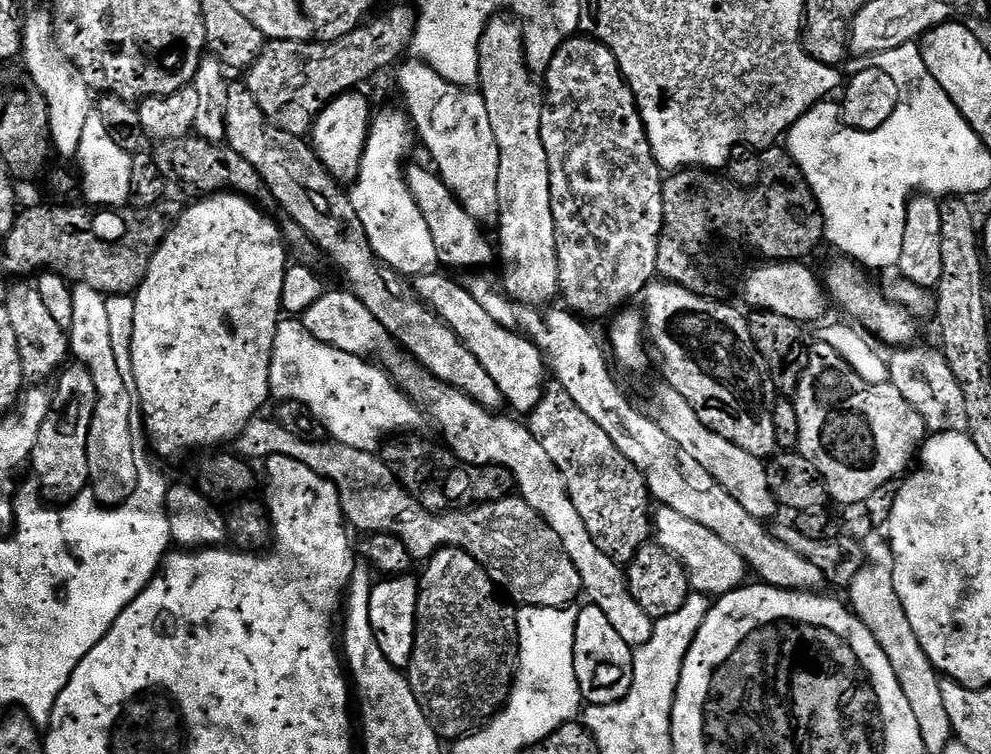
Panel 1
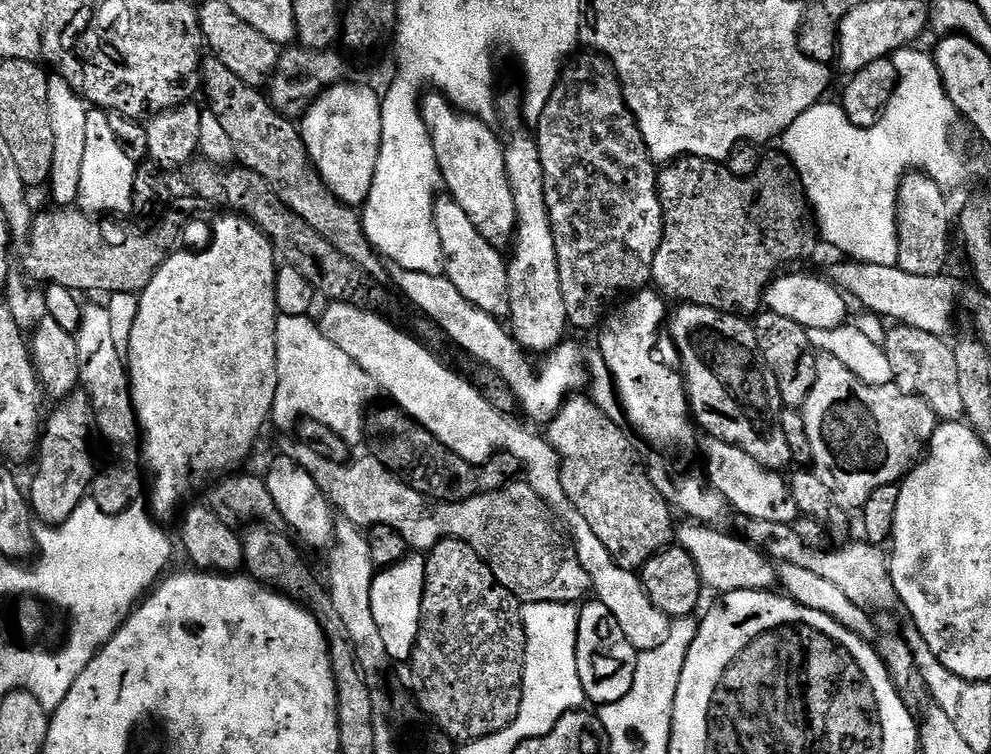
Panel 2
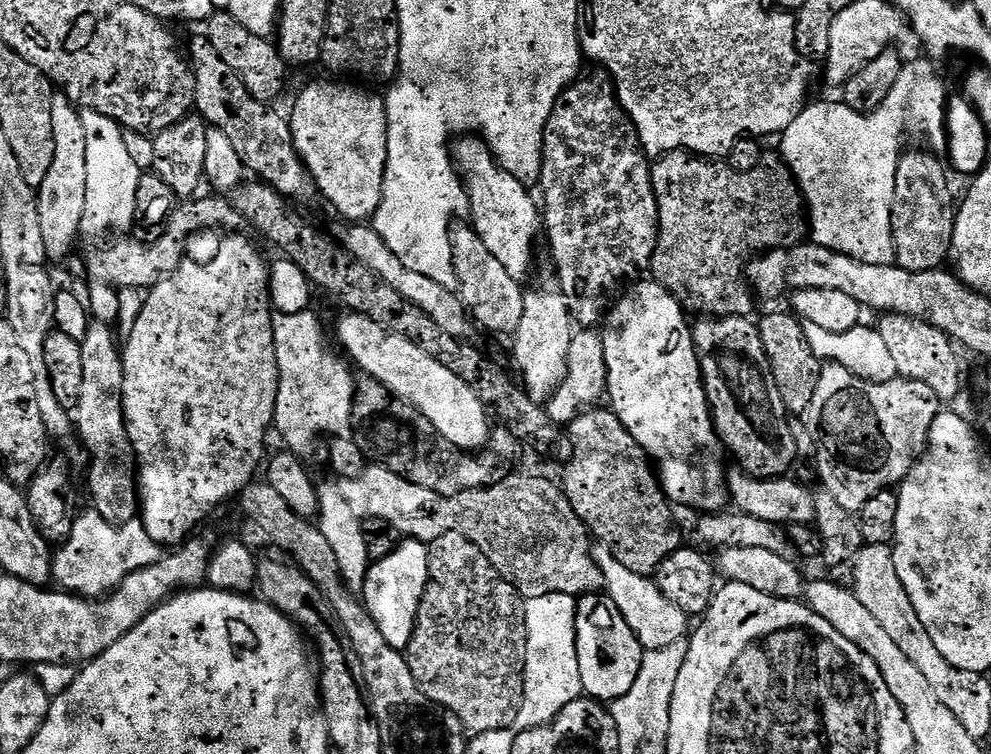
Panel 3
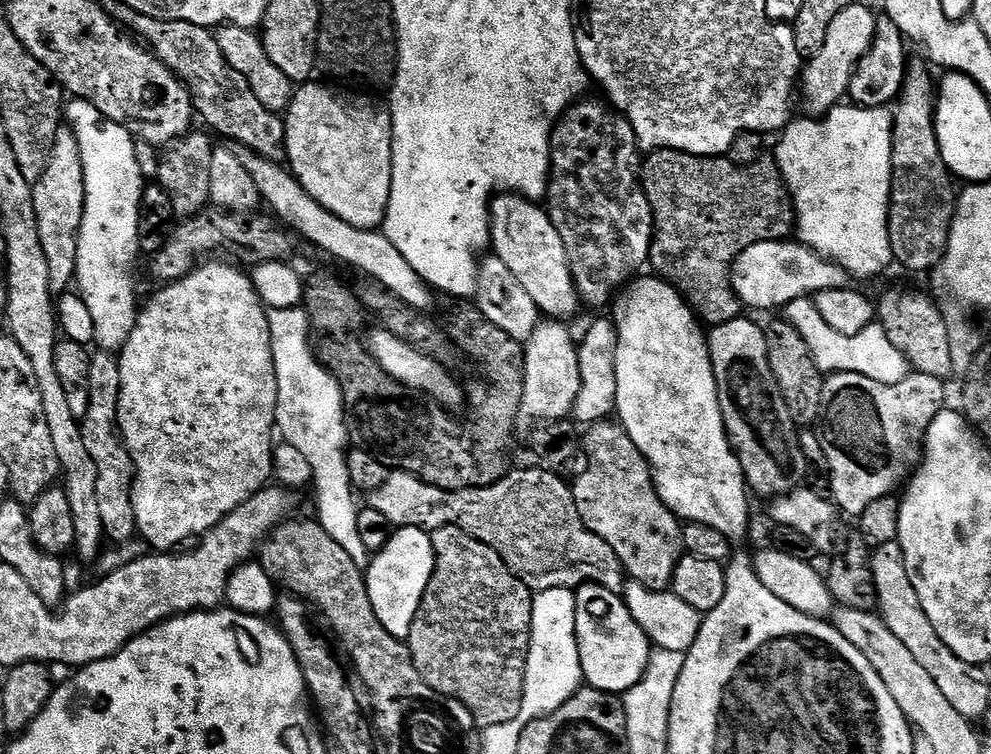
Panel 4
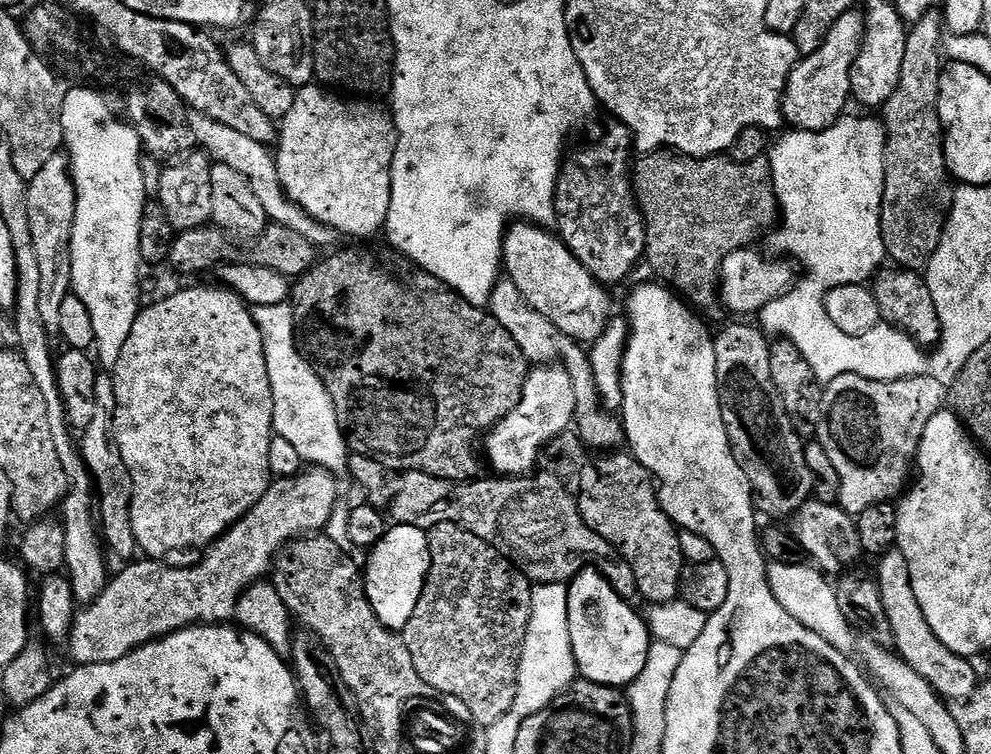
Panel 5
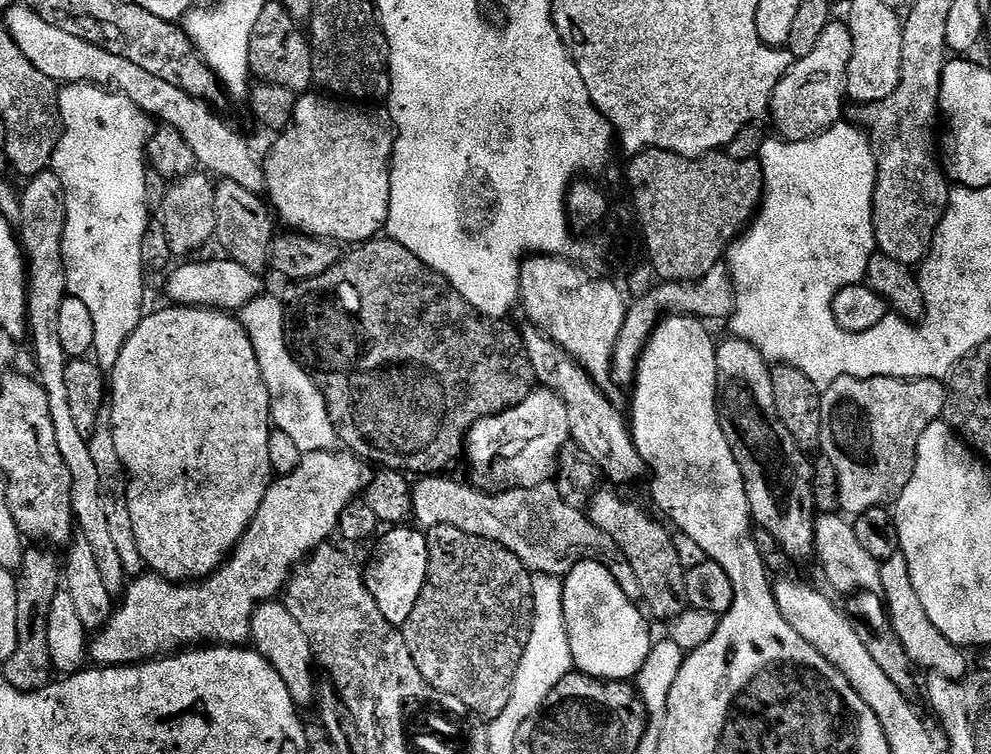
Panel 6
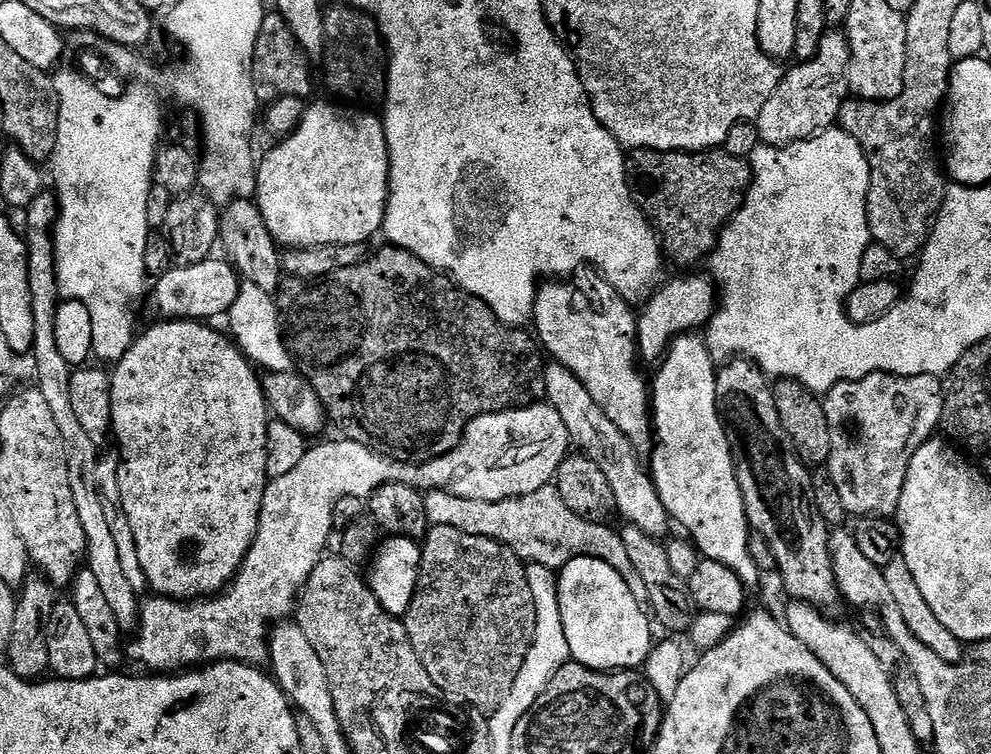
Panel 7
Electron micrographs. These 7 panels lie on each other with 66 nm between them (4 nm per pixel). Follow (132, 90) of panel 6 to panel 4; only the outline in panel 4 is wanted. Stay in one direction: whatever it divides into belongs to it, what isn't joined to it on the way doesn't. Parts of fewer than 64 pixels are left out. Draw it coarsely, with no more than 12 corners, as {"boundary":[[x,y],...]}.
{"boundary":[[243,157],[273,217],[427,313],[433,289],[383,231],[326,210],[287,167]]}

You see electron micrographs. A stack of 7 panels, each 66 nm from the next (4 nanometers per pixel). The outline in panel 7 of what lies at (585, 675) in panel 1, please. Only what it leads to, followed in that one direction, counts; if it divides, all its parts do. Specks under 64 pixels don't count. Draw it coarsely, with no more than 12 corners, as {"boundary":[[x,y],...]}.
{"boundary":[[614,566],[559,569],[562,630],[575,663],[636,670],[653,621]]}

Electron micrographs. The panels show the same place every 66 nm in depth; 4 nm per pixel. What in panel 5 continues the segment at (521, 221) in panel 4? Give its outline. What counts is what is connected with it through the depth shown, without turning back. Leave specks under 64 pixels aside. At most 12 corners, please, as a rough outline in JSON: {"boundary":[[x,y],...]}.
{"boundary":[[547,227],[504,233],[503,269],[562,334],[591,345],[609,289]]}

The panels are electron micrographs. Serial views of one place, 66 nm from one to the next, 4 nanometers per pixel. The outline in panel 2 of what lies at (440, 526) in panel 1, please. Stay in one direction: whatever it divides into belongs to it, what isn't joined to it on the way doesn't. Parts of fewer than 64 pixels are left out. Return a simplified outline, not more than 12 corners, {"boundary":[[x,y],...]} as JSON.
{"boundary":[[279,451],[361,530],[409,549],[466,542],[521,605],[592,592],[526,482],[433,502],[364,454]]}

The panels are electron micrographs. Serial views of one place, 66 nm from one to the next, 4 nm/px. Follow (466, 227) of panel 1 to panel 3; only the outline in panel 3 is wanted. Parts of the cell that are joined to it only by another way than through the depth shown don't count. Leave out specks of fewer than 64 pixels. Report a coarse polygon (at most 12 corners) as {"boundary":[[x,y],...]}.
{"boundary":[[470,226],[451,229],[455,287],[488,332],[515,334],[521,281]]}

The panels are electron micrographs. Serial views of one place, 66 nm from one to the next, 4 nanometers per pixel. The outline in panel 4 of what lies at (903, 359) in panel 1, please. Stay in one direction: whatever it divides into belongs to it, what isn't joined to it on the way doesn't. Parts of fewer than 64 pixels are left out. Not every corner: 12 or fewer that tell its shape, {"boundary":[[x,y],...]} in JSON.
{"boundary":[[888,292],[874,316],[915,371],[953,371],[949,321],[926,296]]}

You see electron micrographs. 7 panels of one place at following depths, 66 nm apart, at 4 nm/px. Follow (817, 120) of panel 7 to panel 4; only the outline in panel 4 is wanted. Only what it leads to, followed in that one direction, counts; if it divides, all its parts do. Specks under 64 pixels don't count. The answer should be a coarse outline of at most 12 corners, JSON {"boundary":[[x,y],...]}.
{"boundary":[[854,2],[837,14],[826,46],[803,65],[809,117],[848,96],[870,50],[877,13]]}

